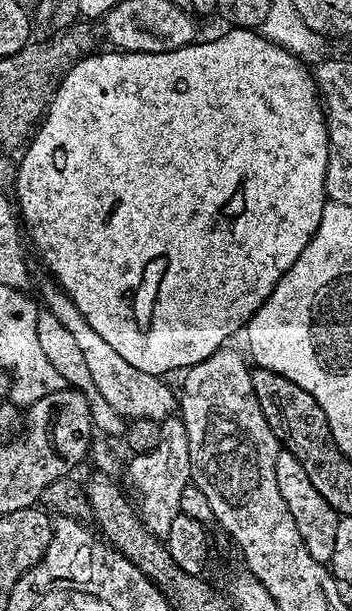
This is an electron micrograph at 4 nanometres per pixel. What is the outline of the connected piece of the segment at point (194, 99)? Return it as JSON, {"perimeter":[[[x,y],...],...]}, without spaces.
{"perimeter":[[[231,27],[231,28],[230,28],[230,29],[229,29],[229,30],[226,30],[226,31],[230,31],[230,32],[226,32],[226,33],[224,33],[224,34],[223,34],[223,36],[218,36],[218,37],[216,37],[216,38],[215,38],[215,40],[205,40],[205,38],[202,38],[202,39],[199,39],[199,40],[198,40],[198,41],[197,41],[197,42],[195,42],[195,43],[192,43],[192,44],[189,44],[189,45],[188,45],[188,46],[184,46],[184,47],[183,47],[183,48],[181,48],[181,49],[180,49],[180,50],[172,50],[172,51],[171,51],[171,52],[161,52],[161,53],[160,53],[160,54],[152,54],[152,53],[151,53],[151,52],[119,52],[119,51],[117,51],[117,50],[105,50],[105,51],[106,51],[106,52],[101,52],[101,50],[98,50],[98,51],[95,51],[95,52],[94,52],[94,53],[93,53],[93,54],[91,54],[91,55],[88,55],[88,56],[85,56],[85,57],[84,57],[84,58],[83,58],[83,59],[82,59],[82,60],[77,60],[77,61],[76,61],[76,63],[75,63],[75,64],[73,64],[73,66],[72,66],[72,67],[70,67],[70,69],[68,69],[68,71],[67,71],[67,72],[66,72],[66,77],[65,77],[65,78],[64,78],[64,79],[63,79],[63,80],[61,80],[61,81],[60,81],[60,82],[59,82],[59,83],[58,83],[58,88],[57,88],[57,90],[55,90],[55,92],[54,92],[54,99],[53,99],[53,100],[51,100],[51,102],[50,102],[50,106],[49,106],[49,108],[47,108],[47,110],[46,110],[46,115],[45,115],[45,117],[44,117],[44,119],[43,119],[43,120],[42,120],[42,121],[41,121],[41,123],[39,123],[39,124],[38,124],[38,125],[37,125],[37,128],[36,128],[36,131],[35,131],[35,132],[34,132],[34,133],[33,133],[33,136],[32,136],[32,139],[31,139],[31,140],[30,140],[30,141],[29,141],[29,143],[27,143],[27,144],[26,144],[26,145],[25,145],[25,148],[26,148],[26,147],[27,147],[27,148],[26,148],[26,153],[24,153],[24,154],[23,154],[23,156],[22,156],[22,165],[21,165],[21,164],[20,164],[20,163],[19,163],[19,164],[18,164],[18,165],[17,165],[17,168],[16,168],[16,185],[17,185],[17,184],[18,184],[18,200],[17,200],[17,198],[16,198],[16,208],[17,208],[17,211],[18,211],[18,212],[19,212],[19,213],[20,213],[20,220],[21,220],[21,223],[22,223],[22,224],[23,224],[23,225],[25,225],[25,227],[26,227],[26,224],[27,224],[27,226],[28,226],[28,227],[30,227],[30,236],[31,236],[31,238],[32,238],[32,239],[34,239],[34,240],[35,240],[35,242],[36,242],[36,243],[38,243],[38,252],[39,252],[39,254],[40,254],[40,255],[42,255],[42,256],[43,256],[43,258],[44,258],[44,259],[46,259],[46,264],[47,264],[47,266],[48,266],[48,267],[50,267],[50,272],[49,272],[49,275],[50,275],[50,276],[51,276],[51,277],[53,277],[53,279],[54,279],[54,280],[56,280],[56,281],[57,281],[57,283],[58,283],[58,285],[59,285],[59,287],[61,287],[61,288],[62,288],[62,289],[63,289],[63,291],[65,291],[65,292],[66,292],[66,293],[67,293],[67,295],[69,295],[69,296],[70,296],[70,298],[71,298],[71,300],[72,300],[72,302],[74,302],[74,303],[75,303],[75,304],[76,304],[76,306],[78,306],[78,307],[79,307],[79,310],[80,310],[80,313],[81,313],[81,314],[82,314],[82,315],[83,315],[83,316],[84,316],[84,318],[86,318],[86,319],[87,319],[87,322],[88,322],[88,325],[90,325],[90,326],[92,326],[92,328],[93,328],[93,330],[96,330],[96,333],[98,333],[98,334],[100,334],[100,336],[101,336],[101,337],[102,337],[102,338],[104,338],[104,340],[105,340],[105,341],[106,341],[106,342],[108,342],[108,344],[109,344],[109,345],[110,345],[110,346],[112,346],[112,348],[113,348],[113,350],[116,350],[116,352],[117,352],[117,354],[120,354],[120,356],[121,356],[121,357],[122,357],[122,358],[124,358],[124,360],[125,360],[125,361],[126,361],[126,362],[130,362],[130,363],[131,363],[131,364],[132,364],[132,366],[134,366],[134,367],[136,367],[136,369],[138,369],[138,370],[142,370],[142,371],[146,371],[146,372],[147,372],[147,373],[148,373],[148,374],[150,374],[150,375],[154,375],[154,376],[159,376],[159,377],[161,377],[161,376],[162,376],[162,375],[163,375],[163,374],[165,374],[165,373],[164,373],[164,372],[174,372],[174,371],[176,371],[176,370],[177,370],[177,368],[179,368],[179,370],[185,370],[185,369],[188,369],[188,368],[190,368],[190,367],[191,367],[191,366],[192,366],[192,365],[194,365],[194,364],[195,364],[195,363],[196,363],[196,362],[204,362],[204,358],[208,358],[208,357],[209,357],[209,356],[211,356],[211,354],[212,354],[212,353],[213,353],[213,352],[214,352],[214,351],[216,351],[216,349],[217,349],[217,348],[221,348],[221,347],[223,347],[223,345],[225,345],[225,344],[226,344],[226,343],[227,343],[227,341],[229,341],[229,340],[226,340],[226,339],[228,339],[228,338],[229,338],[229,336],[230,336],[230,335],[232,335],[232,334],[233,334],[233,332],[234,332],[234,331],[236,331],[236,330],[237,330],[237,328],[238,328],[238,327],[239,327],[239,328],[238,328],[238,331],[239,331],[239,329],[241,329],[241,328],[242,328],[242,327],[243,327],[243,326],[245,326],[245,325],[247,325],[247,324],[249,324],[249,323],[250,323],[250,319],[251,319],[251,318],[253,318],[253,317],[254,317],[254,314],[255,314],[255,312],[257,312],[257,310],[258,310],[258,307],[259,307],[259,306],[261,306],[261,305],[262,305],[262,303],[264,303],[264,302],[265,302],[265,301],[266,301],[266,299],[268,299],[268,297],[269,297],[269,296],[270,296],[270,295],[271,295],[271,294],[272,294],[272,290],[273,290],[273,289],[274,289],[274,288],[275,288],[275,286],[277,286],[277,284],[278,284],[278,283],[280,283],[280,282],[281,282],[281,280],[282,280],[282,279],[283,279],[283,278],[284,278],[284,274],[285,274],[285,273],[286,273],[286,272],[287,272],[287,271],[288,271],[288,269],[290,269],[290,267],[291,267],[291,266],[292,266],[292,262],[296,262],[296,258],[300,258],[300,254],[304,254],[304,250],[305,250],[305,249],[306,249],[306,247],[307,247],[307,246],[308,246],[308,242],[309,242],[309,241],[310,241],[310,239],[311,239],[311,238],[313,238],[313,237],[314,237],[314,235],[315,235],[315,234],[316,234],[316,232],[317,232],[317,230],[318,230],[318,227],[319,227],[319,226],[320,226],[320,220],[321,220],[321,218],[322,218],[322,212],[323,212],[323,210],[325,210],[325,208],[326,208],[326,205],[327,205],[327,203],[328,203],[328,197],[327,197],[327,194],[326,194],[326,172],[327,172],[327,170],[329,170],[329,168],[330,168],[330,161],[331,161],[331,159],[332,159],[332,143],[331,143],[331,141],[330,141],[330,131],[331,131],[331,129],[330,129],[330,128],[329,128],[329,127],[328,127],[328,116],[327,116],[327,113],[326,113],[326,112],[325,112],[325,111],[324,111],[324,104],[323,104],[323,101],[322,101],[322,104],[321,104],[321,102],[320,102],[320,101],[318,101],[318,88],[319,88],[319,85],[318,85],[318,84],[317,84],[317,83],[316,83],[316,80],[315,80],[315,84],[316,84],[316,85],[314,85],[314,80],[313,80],[313,78],[312,78],[312,77],[310,77],[310,72],[309,72],[309,70],[308,70],[308,69],[306,69],[306,68],[305,68],[305,66],[304,66],[304,65],[302,65],[302,64],[301,64],[301,62],[300,62],[300,61],[298,61],[298,60],[297,60],[297,58],[296,58],[296,57],[294,57],[294,56],[297,56],[297,55],[295,55],[295,53],[294,53],[294,52],[293,52],[293,51],[291,51],[291,49],[288,49],[288,48],[281,48],[281,47],[280,47],[280,46],[279,46],[279,44],[274,44],[274,43],[273,43],[273,42],[271,42],[271,40],[270,40],[270,39],[268,39],[268,38],[267,38],[267,37],[266,37],[266,36],[264,36],[264,35],[262,35],[262,33],[261,33],[261,31],[258,31],[258,30],[255,30],[255,29],[252,29],[252,28],[236,28],[236,27]]]}

